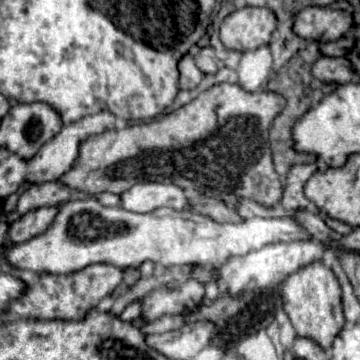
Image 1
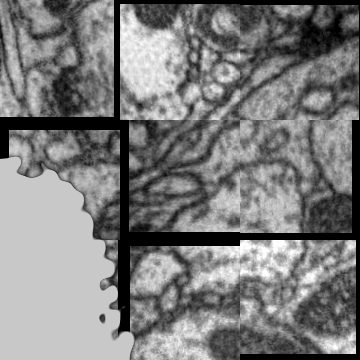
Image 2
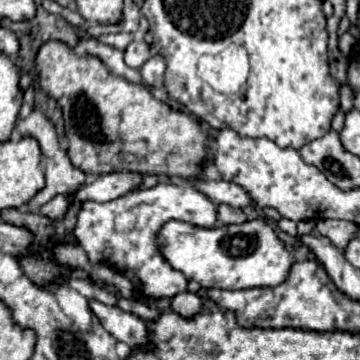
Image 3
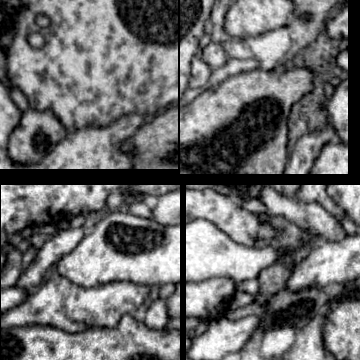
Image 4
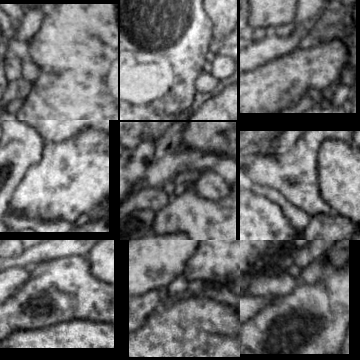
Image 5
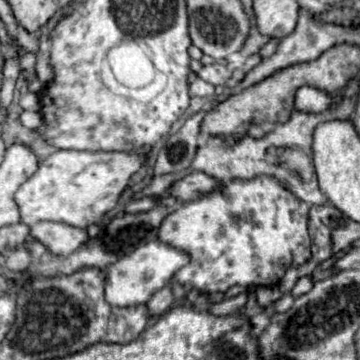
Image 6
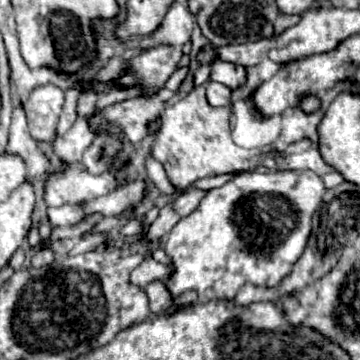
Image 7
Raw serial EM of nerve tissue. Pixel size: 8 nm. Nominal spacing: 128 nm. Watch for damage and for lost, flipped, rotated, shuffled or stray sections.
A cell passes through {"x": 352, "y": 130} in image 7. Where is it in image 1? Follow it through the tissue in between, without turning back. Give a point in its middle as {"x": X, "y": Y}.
{"x": 357, "y": 193}

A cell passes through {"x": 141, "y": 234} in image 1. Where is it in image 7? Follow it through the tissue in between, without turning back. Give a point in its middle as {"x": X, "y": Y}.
{"x": 148, "y": 272}

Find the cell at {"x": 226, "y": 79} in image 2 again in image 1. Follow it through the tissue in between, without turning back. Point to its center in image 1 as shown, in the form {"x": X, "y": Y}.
{"x": 208, "y": 63}

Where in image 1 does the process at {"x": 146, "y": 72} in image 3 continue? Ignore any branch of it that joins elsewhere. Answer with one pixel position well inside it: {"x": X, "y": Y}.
{"x": 191, "y": 76}

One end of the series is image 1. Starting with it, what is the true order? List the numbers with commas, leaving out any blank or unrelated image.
1, 4, 3, 5, 6, 2, 7

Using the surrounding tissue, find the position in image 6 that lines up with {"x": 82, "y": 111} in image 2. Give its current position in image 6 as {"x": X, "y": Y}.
{"x": 82, "y": 120}

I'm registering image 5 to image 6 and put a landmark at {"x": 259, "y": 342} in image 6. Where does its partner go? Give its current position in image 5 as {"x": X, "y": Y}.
{"x": 251, "y": 336}

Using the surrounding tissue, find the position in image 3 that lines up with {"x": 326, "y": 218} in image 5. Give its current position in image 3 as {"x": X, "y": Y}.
{"x": 34, "y": 207}

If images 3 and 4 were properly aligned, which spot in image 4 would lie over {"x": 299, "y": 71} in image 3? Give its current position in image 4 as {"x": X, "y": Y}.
{"x": 58, "y": 57}

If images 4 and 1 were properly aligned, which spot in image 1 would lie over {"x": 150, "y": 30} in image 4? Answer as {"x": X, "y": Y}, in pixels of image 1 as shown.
{"x": 130, "y": 27}

